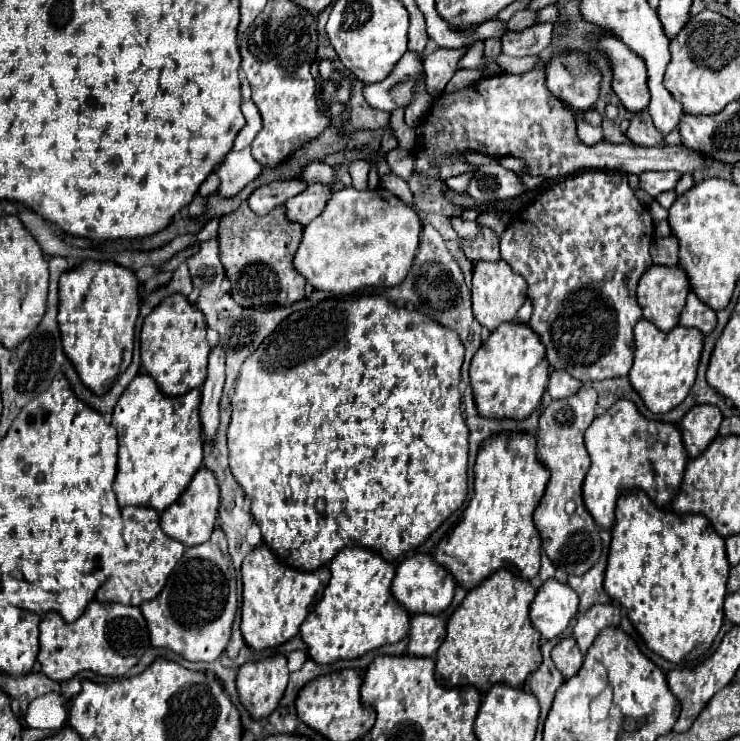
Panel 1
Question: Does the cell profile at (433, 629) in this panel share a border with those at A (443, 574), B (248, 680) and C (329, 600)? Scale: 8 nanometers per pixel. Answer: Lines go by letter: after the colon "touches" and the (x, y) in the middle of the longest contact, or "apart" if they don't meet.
A: touches (426, 613)
B: apart
C: touches (410, 625)

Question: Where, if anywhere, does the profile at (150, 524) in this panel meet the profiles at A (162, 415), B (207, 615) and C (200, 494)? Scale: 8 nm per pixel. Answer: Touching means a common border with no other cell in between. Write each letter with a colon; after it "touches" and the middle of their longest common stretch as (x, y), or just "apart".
A: touches (143, 505)
B: touches (166, 581)
C: touches (167, 534)

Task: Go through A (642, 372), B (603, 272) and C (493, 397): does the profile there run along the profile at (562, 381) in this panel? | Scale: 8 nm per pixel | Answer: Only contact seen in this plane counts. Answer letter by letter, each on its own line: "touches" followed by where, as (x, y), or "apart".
A: apart
B: touches (570, 374)
C: touches (548, 382)

